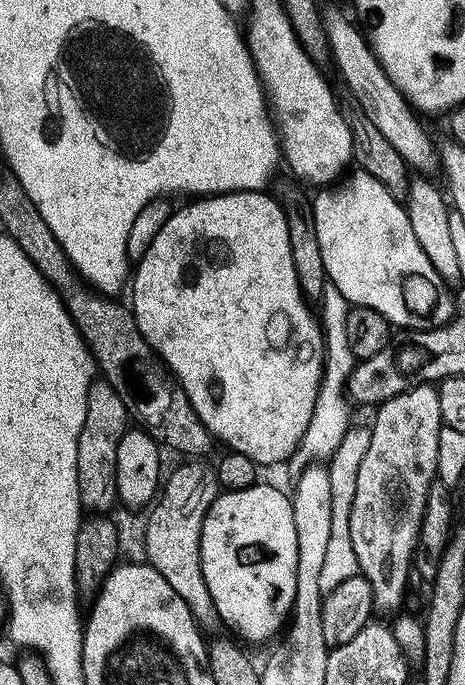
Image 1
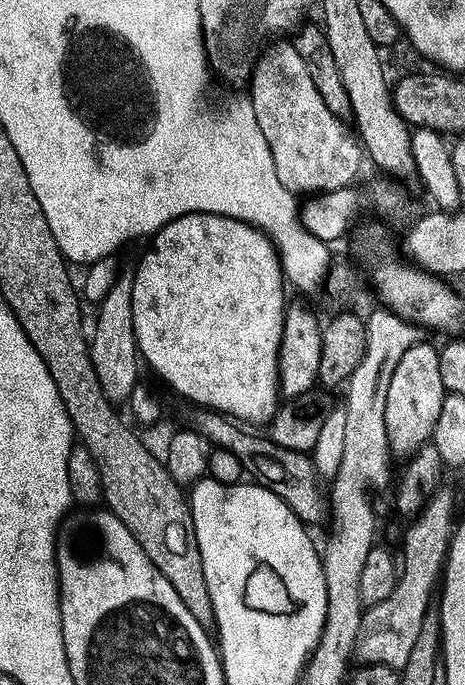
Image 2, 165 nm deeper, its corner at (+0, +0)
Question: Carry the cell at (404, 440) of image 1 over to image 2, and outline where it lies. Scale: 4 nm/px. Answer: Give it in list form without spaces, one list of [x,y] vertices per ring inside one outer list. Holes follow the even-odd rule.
[[[407,358],[399,362],[392,373],[390,386],[386,390],[386,434],[388,447],[398,457],[411,457],[423,444],[432,439],[435,422],[446,393],[442,382],[439,359],[413,360]]]

